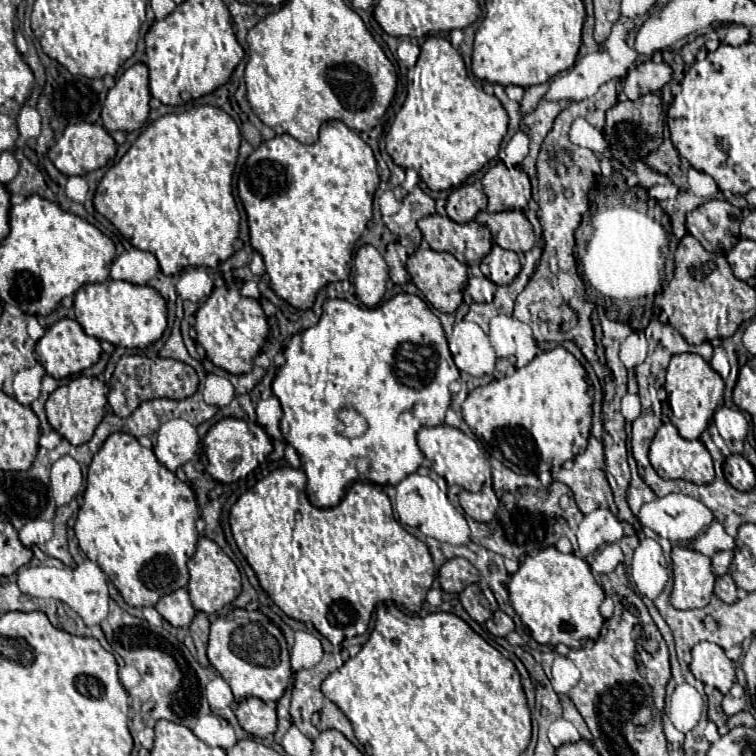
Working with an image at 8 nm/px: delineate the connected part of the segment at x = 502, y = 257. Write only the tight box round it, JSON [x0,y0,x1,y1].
[481,244,521,286]

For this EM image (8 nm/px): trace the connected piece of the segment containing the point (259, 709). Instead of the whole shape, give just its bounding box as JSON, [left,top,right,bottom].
[237,698,277,738]

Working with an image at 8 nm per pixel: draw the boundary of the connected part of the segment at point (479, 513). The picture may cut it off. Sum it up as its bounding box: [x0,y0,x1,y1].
[459,482,500,524]

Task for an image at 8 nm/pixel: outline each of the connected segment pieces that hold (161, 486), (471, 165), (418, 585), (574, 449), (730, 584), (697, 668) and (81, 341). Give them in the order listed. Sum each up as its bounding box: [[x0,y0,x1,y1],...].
[[75,432,197,608],[385,36,509,190],[231,468,435,646],[463,346,593,474],[715,574,737,604],[689,642,735,694],[35,318,101,380]]

